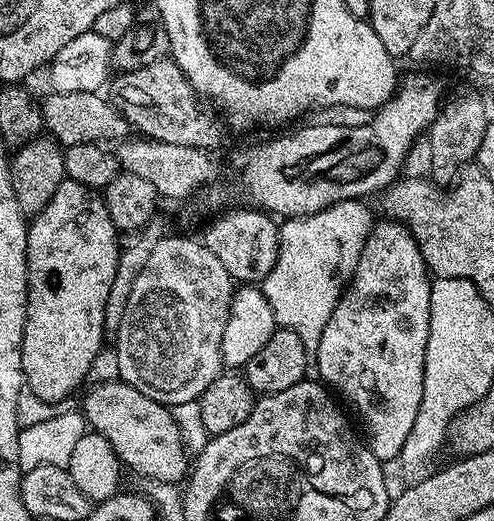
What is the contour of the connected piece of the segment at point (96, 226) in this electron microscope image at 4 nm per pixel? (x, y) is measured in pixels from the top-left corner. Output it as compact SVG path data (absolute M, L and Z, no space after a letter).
M65 179L55 189L55 197L47 201L47 205L38 215L32 216L29 223L29 236L27 237L27 269L29 270L29 300L27 301L27 317L25 318L25 336L21 342L21 374L23 383L30 387L35 395L47 403L59 404L64 398L72 396L77 386L84 384L88 377L91 363L103 348L107 338L105 329L105 310L107 309L107 295L111 293L111 281L115 281L115 269L117 268L117 247L119 232L117 226L111 221L111 217L105 208L105 200L96 190L79 185L75 181Z

